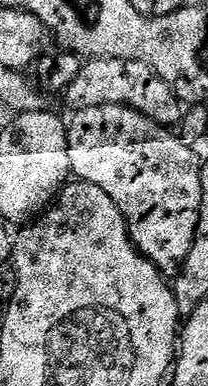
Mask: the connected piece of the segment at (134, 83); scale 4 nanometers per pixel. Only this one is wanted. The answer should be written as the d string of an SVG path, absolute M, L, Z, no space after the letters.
M95 57L86 60L74 81L63 90L70 110L86 109L92 105L126 105L150 117L157 125L173 127L182 120L183 103L175 91L147 63L114 57Z

